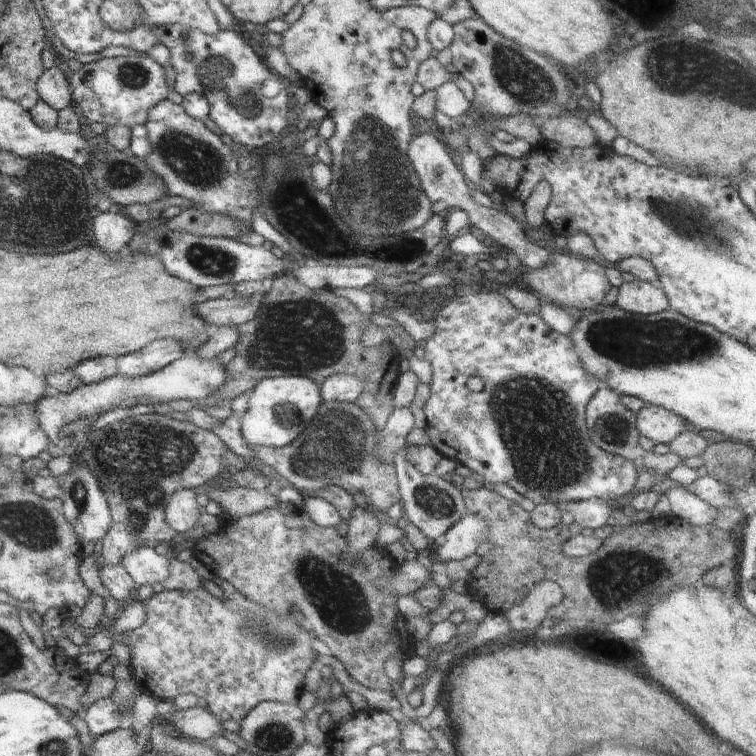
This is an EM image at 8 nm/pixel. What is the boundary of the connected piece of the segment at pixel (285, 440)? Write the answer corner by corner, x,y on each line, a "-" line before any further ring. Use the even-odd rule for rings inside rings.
299,375
264,378
249,395
248,410
237,417
243,440
250,447
278,448
291,444
310,425
323,402
320,388

